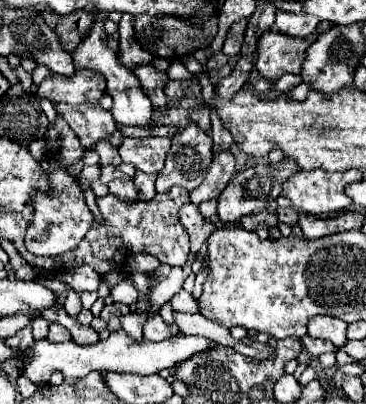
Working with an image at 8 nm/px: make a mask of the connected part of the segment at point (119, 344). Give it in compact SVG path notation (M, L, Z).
M123 329L113 331L105 341L99 341L95 345L83 347L77 345L73 341L65 341L65 343L49 343L47 339L37 341L33 351L31 351L31 361L23 365L23 375L29 377L35 385L43 385L49 381L53 371L61 371L65 377L75 377L81 379L85 375L89 375L91 371L117 371L117 373L133 373L133 375L155 375L163 369L173 369L175 365L195 357L197 353L209 351L219 347L219 343L209 341L205 337L191 337L191 335L179 335L179 337L171 337L159 343L151 343L147 339L141 341L133 341Z

